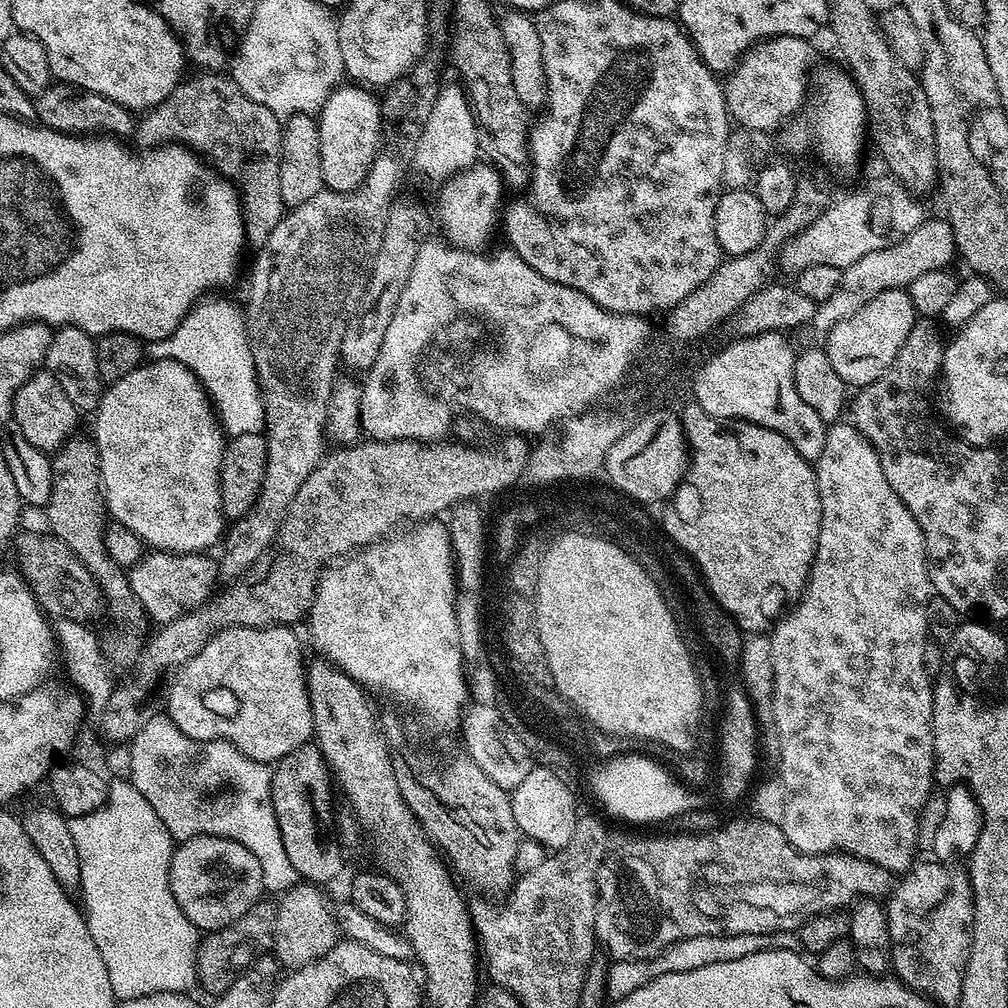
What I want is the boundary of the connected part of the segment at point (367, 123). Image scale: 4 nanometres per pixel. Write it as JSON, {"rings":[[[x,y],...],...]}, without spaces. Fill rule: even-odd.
{"rings":[[[348,82],[332,91],[318,114],[322,174],[327,191],[353,192],[355,188],[362,186],[377,152],[382,147],[382,104],[372,96],[375,95],[369,89]]]}

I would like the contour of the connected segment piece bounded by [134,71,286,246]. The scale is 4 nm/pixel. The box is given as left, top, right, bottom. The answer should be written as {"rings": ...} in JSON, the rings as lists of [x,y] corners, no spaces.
{"rings":[[[205,71],[202,76],[189,75],[161,104],[149,108],[136,123],[134,140],[140,146],[152,146],[157,142],[175,142],[184,145],[192,140],[189,148],[200,144],[208,152],[216,152],[216,160],[240,176],[238,191],[242,197],[244,234],[249,245],[267,245],[274,226],[285,214],[282,189],[278,174],[282,166],[281,117],[274,115],[262,102],[246,98],[242,90],[228,74]]]}

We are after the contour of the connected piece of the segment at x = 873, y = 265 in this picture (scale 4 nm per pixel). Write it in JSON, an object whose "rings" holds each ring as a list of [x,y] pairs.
{"rings":[[[925,219],[909,236],[901,236],[890,247],[874,250],[874,254],[866,254],[866,258],[858,258],[858,262],[843,269],[838,290],[834,290],[830,298],[819,301],[816,309],[814,327],[816,326],[820,334],[826,334],[835,324],[842,322],[842,318],[850,318],[850,314],[862,310],[862,306],[878,298],[878,294],[891,288],[907,289],[908,285],[914,282],[914,278],[922,278],[922,274],[930,270],[947,269],[948,263],[955,256],[957,259],[958,249],[953,225],[945,220]]]}

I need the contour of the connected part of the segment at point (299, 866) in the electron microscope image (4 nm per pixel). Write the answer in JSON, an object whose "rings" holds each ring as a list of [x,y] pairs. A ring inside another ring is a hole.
{"rings":[[[309,742],[290,750],[290,754],[286,754],[282,759],[275,761],[272,768],[272,805],[274,806],[274,814],[278,818],[283,848],[289,855],[289,861],[293,863],[297,877],[317,886],[324,886],[324,883],[336,879],[344,868],[341,850],[336,846],[331,846],[332,836],[334,840],[332,832],[332,788],[334,792],[333,777],[330,775],[330,769],[324,760],[322,750],[315,742]]]}

